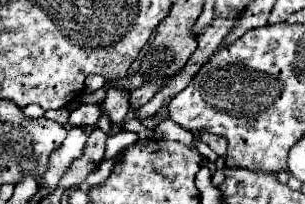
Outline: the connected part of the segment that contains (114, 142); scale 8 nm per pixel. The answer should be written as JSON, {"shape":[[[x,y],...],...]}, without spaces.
{"shape":[[[121,130],[119,134],[109,136],[109,140],[107,140],[107,150],[105,150],[105,158],[103,158],[103,160],[111,160],[111,158],[119,156],[127,146],[135,144],[137,138],[139,138],[139,136],[137,136],[135,132],[125,132],[125,130]]]}

